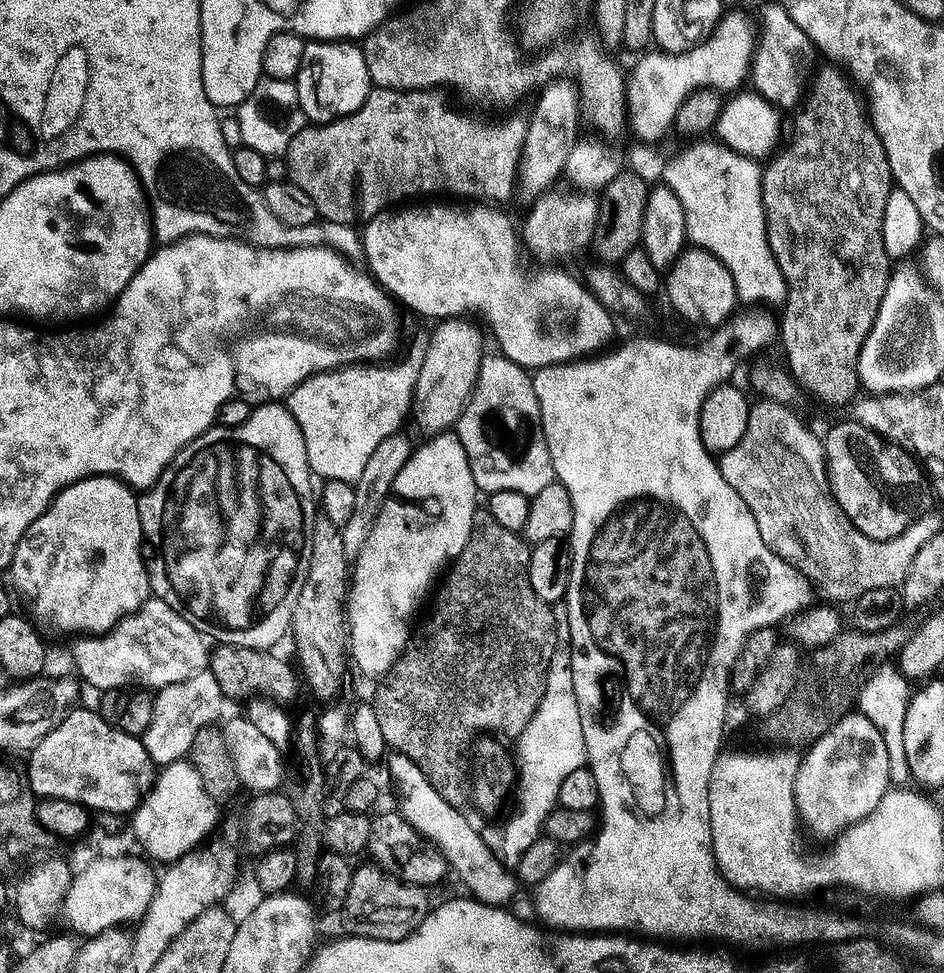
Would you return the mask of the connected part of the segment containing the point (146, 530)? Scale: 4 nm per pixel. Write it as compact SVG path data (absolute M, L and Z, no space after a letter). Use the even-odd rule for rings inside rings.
M273 402L271 404L262 404L255 409L256 412L249 418L245 424L240 424L237 428L220 428L214 426L206 434L202 434L194 442L190 442L181 452L176 455L172 465L162 474L160 481L153 488L147 489L139 497L140 517L142 518L142 534L144 535L144 558L148 565L148 580L152 583L152 596L157 600L166 602L166 606L170 606L170 610L174 610L178 614L182 614L182 618L186 618L186 622L190 622L190 626L194 626L205 638L215 642L220 646L238 646L239 648L249 648L250 650L262 650L267 652L275 649L275 644L280 644L292 630L292 619L294 618L295 607L302 598L302 590L310 583L308 575L312 569L312 551L314 550L314 522L318 518L318 500L314 495L312 497L312 480L314 481L314 473L308 455L306 454L306 438L302 438L302 430L298 426L298 422L294 418L294 414L283 403Z

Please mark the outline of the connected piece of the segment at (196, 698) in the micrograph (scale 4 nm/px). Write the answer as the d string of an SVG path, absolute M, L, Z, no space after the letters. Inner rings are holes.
M210 670L194 678L186 678L186 682L159 689L155 698L154 722L150 722L150 730L146 730L142 741L150 760L157 769L163 770L177 764L179 760L188 760L198 734L213 727L217 723L216 719L223 714L226 698L222 694L222 686L218 686L218 678L214 678Z

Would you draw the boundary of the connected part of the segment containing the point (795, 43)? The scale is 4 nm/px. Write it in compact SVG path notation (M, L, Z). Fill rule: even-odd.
M783 3L768 4L764 8L764 32L759 33L756 59L752 62L750 84L764 99L781 110L796 110L801 107L805 87L802 88L804 78L804 51L809 51L810 45L806 34L798 30L794 18L784 9Z

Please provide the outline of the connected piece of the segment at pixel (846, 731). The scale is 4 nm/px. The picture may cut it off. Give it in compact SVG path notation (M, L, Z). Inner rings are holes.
M863 714L844 716L833 725L825 737L807 749L800 765L796 783L796 805L803 827L807 831L809 828L814 835L821 836L822 839L828 840L827 842L835 841L848 828L862 823L868 815L874 814L878 810L879 802L893 784L890 754L887 753L884 735L878 726Z

